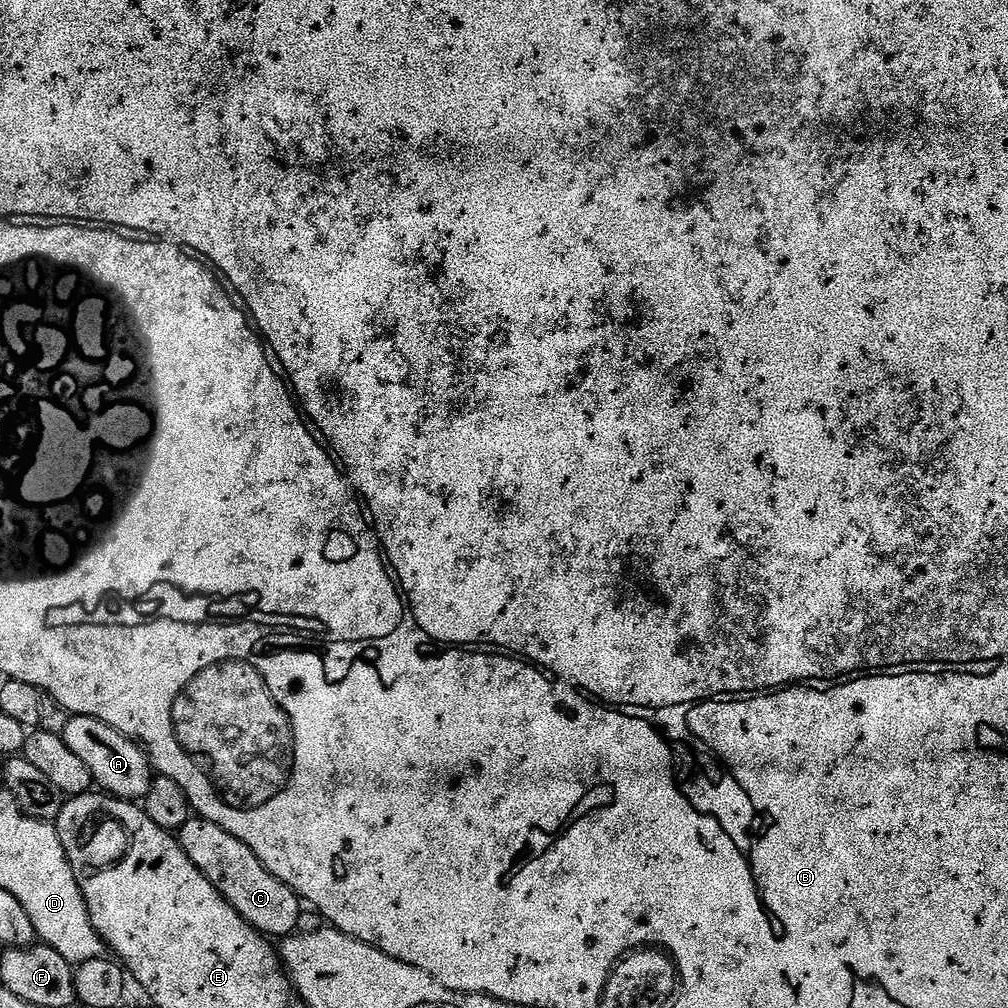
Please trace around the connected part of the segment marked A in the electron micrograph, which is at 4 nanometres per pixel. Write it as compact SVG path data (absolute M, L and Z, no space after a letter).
M72 716L63 733L66 746L86 762L93 781L101 784L107 795L121 800L139 801L152 789L154 769L144 751L135 740L123 736L118 730L106 726L89 716Z

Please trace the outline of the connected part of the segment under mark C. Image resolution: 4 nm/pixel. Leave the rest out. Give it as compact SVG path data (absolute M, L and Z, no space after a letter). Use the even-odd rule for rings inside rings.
M190 818L178 829L180 847L198 866L198 870L219 892L226 902L238 910L248 924L263 932L269 938L287 938L297 931L302 901L296 891L286 886L238 838L234 838L222 826L203 818Z

